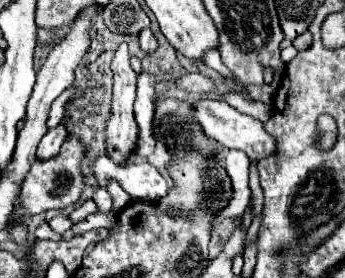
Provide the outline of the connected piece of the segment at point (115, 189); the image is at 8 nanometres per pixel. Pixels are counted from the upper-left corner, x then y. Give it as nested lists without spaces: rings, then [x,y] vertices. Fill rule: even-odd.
[[[108,180],[108,184],[106,184],[106,190],[110,192],[110,196],[112,196],[112,202],[114,202],[114,212],[118,214],[120,210],[124,210],[128,204],[130,204],[130,196],[128,196],[128,192],[124,192],[124,188],[120,188],[120,184],[116,184],[116,180]]]

